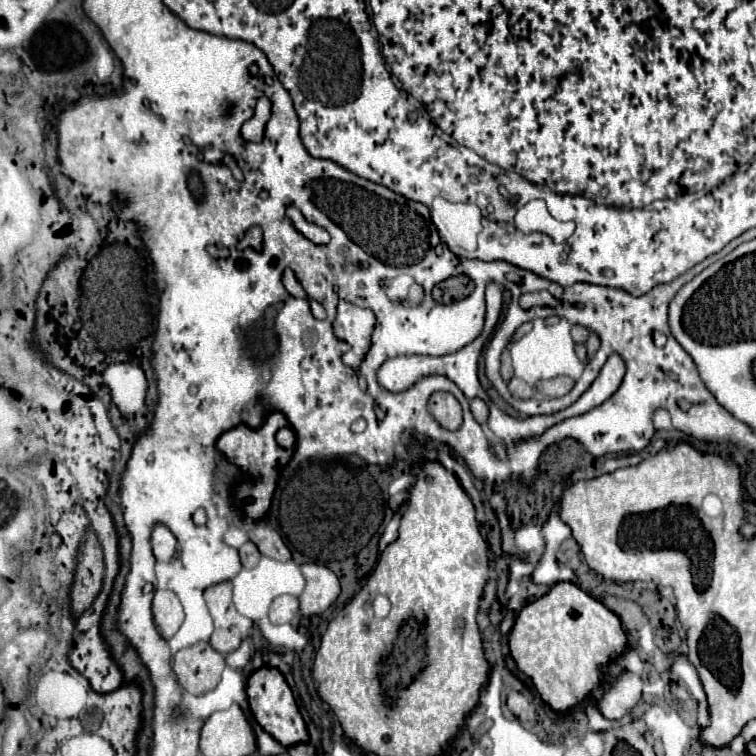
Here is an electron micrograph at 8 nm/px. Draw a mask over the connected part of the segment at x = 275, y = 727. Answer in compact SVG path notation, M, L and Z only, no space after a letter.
M263 666L263 668L255 670L247 680L247 698L249 698L255 720L263 726L265 732L269 732L285 748L289 748L289 746L293 746L297 742L307 742L309 740L305 722L303 722L303 718L299 714L293 692L291 692L291 688L287 686L283 674L277 668Z

